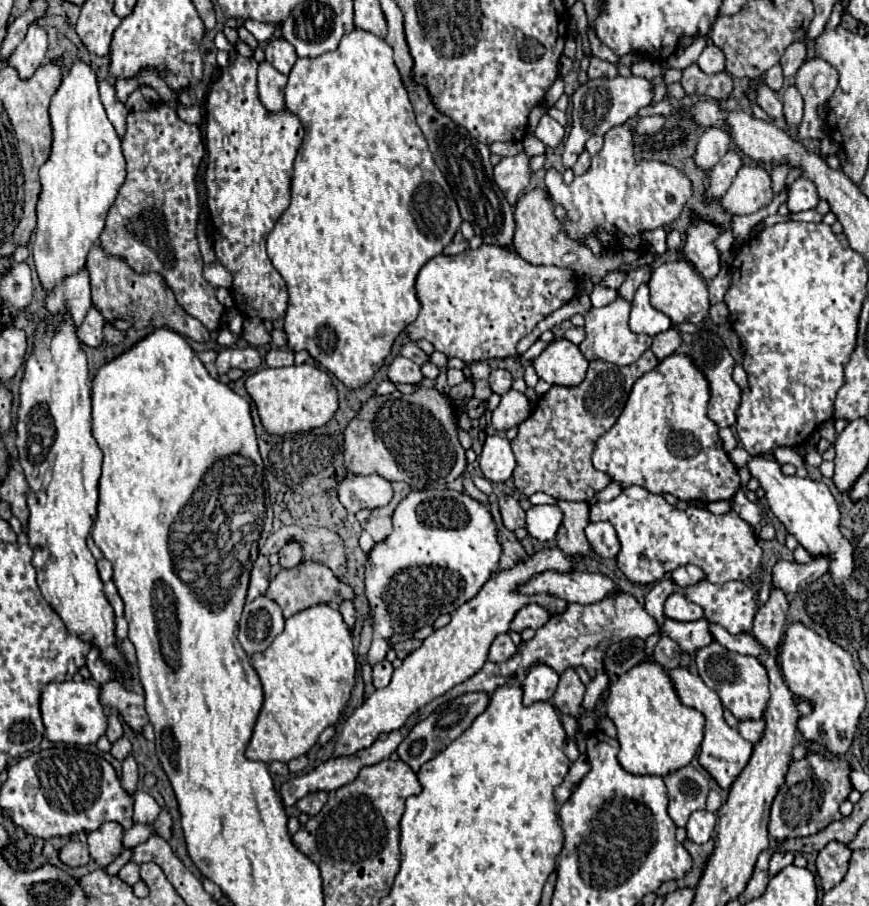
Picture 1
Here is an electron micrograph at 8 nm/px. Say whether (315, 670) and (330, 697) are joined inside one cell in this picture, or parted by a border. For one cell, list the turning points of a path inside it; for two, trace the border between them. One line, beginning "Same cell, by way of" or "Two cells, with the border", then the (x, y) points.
Same cell, by way of (325, 683)

